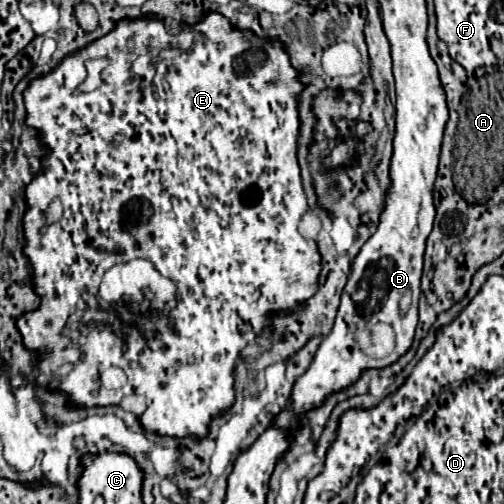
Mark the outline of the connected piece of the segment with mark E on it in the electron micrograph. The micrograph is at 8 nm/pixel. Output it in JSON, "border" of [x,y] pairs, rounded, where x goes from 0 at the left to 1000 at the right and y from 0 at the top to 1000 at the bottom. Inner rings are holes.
{"border":[[[409,24],[409,28],[405,28],[405,36],[401,36],[401,40],[397,40],[397,44],[393,44],[393,48],[381,48],[381,52],[361,52],[361,60],[365,60],[365,67],[363,67],[363,65],[361,65],[361,63],[359,63],[359,65],[357,65],[357,67],[349,67],[349,71],[341,71],[341,67],[333,67],[333,60],[329,60],[329,56],[327,56],[327,50],[325,50],[325,40],[321,40],[321,36],[310,36],[310,32],[302,32],[302,28],[290,28],[290,32],[278,32],[278,36],[242,36],[242,40],[238,40],[238,44],[230,44],[230,52],[226,52],[226,60],[218,60],[218,63],[214,63],[214,67],[210,67],[210,71],[202,71],[202,75],[194,75],[194,79],[187,79],[187,83],[179,83],[179,87],[171,87],[171,91],[167,91],[167,95],[159,95],[159,99],[151,99],[151,103],[147,103],[147,107],[135,107],[135,111],[131,111],[131,115],[123,115],[123,119],[119,119],[119,127],[115,127],[115,131],[111,131],[111,135],[107,135],[107,139],[99,139],[99,143],[95,143],[95,147],[91,147],[91,151],[75,151],[75,155],[67,155],[67,159],[63,159],[63,163],[60,163],[60,167],[56,167],[56,175],[52,175],[52,179],[48,179],[48,187],[44,187],[44,190],[48,190],[48,210],[52,210],[52,250],[60,250],[60,254],[67,254],[67,258],[71,258],[71,270],[75,270],[75,278],[79,278],[79,282],[83,282],[83,290],[87,290],[87,294],[91,294],[91,298],[99,298],[99,302],[95,302],[95,306],[91,306],[91,310],[83,310],[83,313],[79,313],[79,321],[83,321],[83,329],[79,329],[79,341],[75,341],[75,345],[71,345],[71,349],[67,349],[67,357],[63,357],[63,361],[60,361],[60,365],[56,365],[56,369],[52,369],[52,397],[56,397],[56,413],[52,413],[52,421],[48,421],[48,476],[52,476],[52,484],[48,484],[48,508],[52,508],[52,512],[56,512],[56,516],[60,516],[60,528],[63,528],[63,552],[60,552],[60,563],[63,563],[63,571],[67,571],[67,579],[71,579],[71,583],[75,583],[75,591],[79,591],[79,607],[75,607],[75,611],[71,611],[71,615],[63,615],[63,619],[48,619],[48,623],[44,623],[44,627],[36,627],[36,631],[32,631],[32,651],[36,651],[36,659],[40,659],[40,663],[44,663],[44,683],[48,683],[48,690],[52,690],[52,694],[60,694],[60,698],[63,698],[63,706],[67,706],[67,714],[71,714],[71,718],[75,718],[75,742],[99,742],[99,734],[103,734],[103,730],[119,730],[119,726],[123,726],[123,722],[131,722],[131,718],[135,718],[135,722],[143,722],[143,730],[147,730],[147,734],[143,734],[143,738],[139,738],[139,742],[131,742],[131,750],[127,750],[127,754],[123,754],[123,758],[119,758],[119,762],[79,762],[79,766],[91,766],[91,770],[95,770],[95,774],[111,774],[111,770],[115,770],[115,774],[119,774],[119,778],[127,778],[127,782],[131,782],[131,786],[135,786],[135,802],[139,802],[139,806],[147,806],[147,810],[183,810],[183,806],[230,806],[230,802],[238,802],[238,794],[242,794],[242,790],[246,790],[246,786],[250,786],[250,782],[246,782],[246,774],[210,774],[210,770],[206,770],[206,766],[202,766],[202,758],[198,758],[198,738],[202,738],[202,734],[210,734],[210,730],[218,730],[218,726],[238,726],[238,730],[242,730],[242,734],[246,734],[246,738],[250,738],[250,746],[254,746],[254,766],[258,766],[258,770],[262,770],[262,774],[266,774],[266,778],[270,778],[270,782],[286,782],[286,790],[290,790],[290,813],[286,813],[286,817],[282,817],[282,821],[278,821],[278,825],[274,825],[274,833],[278,833],[278,841],[282,841],[282,849],[286,849],[286,853],[290,853],[290,857],[306,857],[306,861],[313,861],[313,865],[337,865],[337,869],[369,869],[369,865],[385,865],[385,869],[405,869],[405,865],[413,865],[413,845],[417,845],[417,833],[425,833],[425,829],[433,829],[433,825],[440,825],[440,821],[444,821],[444,817],[448,817],[448,813],[456,813],[456,810],[460,810],[460,806],[464,806],[464,734],[468,734],[468,714],[472,714],[472,706],[476,706],[476,698],[480,698],[480,694],[484,694],[484,690],[488,690],[488,687],[492,687],[492,683],[496,683],[496,679],[500,679],[500,675],[508,675],[508,671],[512,671],[512,667],[520,667],[520,663],[540,663],[540,631],[544,631],[544,627],[556,627],[556,623],[583,623],[583,619],[591,619],[591,615],[599,615],[599,607],[603,607],[603,599],[607,599],[607,595],[611,595],[611,591],[615,591],[615,587],[623,587],[623,583],[627,583],[627,575],[631,575],[631,544],[635,544],[635,536],[639,536],[639,508],[635,508],[635,500],[631,500],[631,484],[627,484],[627,476],[607,476],[607,472],[599,472],[599,468],[595,468],[595,464],[591,464],[591,440],[595,440],[595,433],[599,433],[599,429],[603,429],[603,421],[611,421],[611,393],[607,393],[607,385],[603,385],[603,373],[599,373],[599,353],[595,353],[595,329],[591,329],[591,313],[587,313],[587,302],[591,302],[591,266],[595,266],[595,234],[591,234],[591,206],[595,206],[595,183],[599,183],[599,179],[603,179],[603,175],[607,175],[607,171],[603,171],[603,167],[599,167],[599,163],[595,163],[595,147],[599,147],[599,143],[595,143],[595,139],[587,139],[587,135],[583,135],[583,131],[579,131],[579,127],[575,127],[575,107],[571,107],[571,103],[567,103],[567,99],[563,99],[563,87],[560,87],[560,83],[556,83],[556,79],[536,79],[536,75],[528,75],[528,71],[512,71],[512,67],[504,67],[504,63],[496,63],[496,60],[476,60],[476,56],[468,56],[468,52],[464,52],[464,48],[456,48],[456,40],[452,40],[452,36],[448,36],[448,32],[440,32],[440,28],[433,28],[433,24]],[[254,75],[262,75],[262,79],[266,79],[266,87],[270,87],[270,95],[266,95],[266,107],[254,107],[254,99],[250,99],[250,79],[254,79]],[[353,91],[357,91],[357,95],[361,95],[361,103],[357,103],[357,111],[353,111],[353,115],[349,115],[349,119],[345,119],[345,131],[333,131],[333,143],[325,143],[325,147],[317,147],[317,143],[313,143],[313,151],[310,151],[310,155],[306,155],[306,159],[304,159],[304,161],[302,161],[302,167],[298,167],[298,171],[290,171],[290,179],[286,179],[286,183],[282,183],[282,179],[278,179],[278,163],[274,163],[274,159],[270,159],[270,151],[266,151],[266,155],[262,155],[262,159],[258,159],[258,151],[254,151],[254,147],[258,147],[258,143],[254,143],[254,139],[258,139],[258,127],[262,127],[262,119],[266,119],[266,111],[274,111],[274,107],[292,107],[292,103],[294,103],[294,95],[298,95],[298,99],[300,99],[300,105],[302,105],[302,107],[317,107],[317,103],[319,103],[319,101],[321,101],[321,99],[325,99],[325,97],[327,97],[327,95],[329,95],[329,99],[335,99],[335,97],[343,97],[343,95],[349,95],[349,93],[353,93]],[[202,111],[206,111],[206,115],[214,115],[214,119],[218,119],[218,127],[214,127],[214,131],[210,131],[210,135],[206,135],[206,139],[202,139],[202,143],[198,143],[198,155],[202,155],[202,167],[198,167],[198,171],[194,171],[194,175],[190,175],[190,179],[187,179],[187,183],[167,183],[167,187],[159,187],[159,190],[147,190],[147,179],[151,179],[151,175],[155,175],[155,171],[159,171],[159,167],[163,167],[163,163],[167,163],[167,159],[171,159],[171,151],[175,151],[175,143],[171,143],[171,131],[167,131],[167,119],[175,119],[175,115],[202,115]],[[460,147],[468,147],[468,155],[492,155],[492,147],[500,147],[500,187],[488,187],[488,167],[484,167],[484,171],[480,171],[480,159],[448,159],[448,155],[460,155]],[[472,187],[476,187],[476,194],[480,194],[480,187],[484,187],[484,202],[480,202],[480,198],[476,198],[476,202],[472,202],[472,198],[464,198],[464,190],[472,190]],[[496,198],[500,198],[500,226],[480,226],[480,214],[484,214],[484,210],[492,210],[492,206],[496,206]],[[107,393],[119,393],[119,401],[123,401],[123,413],[127,413],[127,421],[123,421],[123,433],[119,433],[119,437],[111,437],[111,440],[95,440],[95,425],[91,425],[91,413],[95,413],[95,409],[99,409],[99,401],[103,401],[103,397],[107,397]],[[266,512],[286,512],[286,516],[298,516],[298,520],[302,520],[302,524],[306,524],[306,528],[310,528],[310,536],[313,536],[313,540],[317,540],[317,544],[321,544],[321,548],[325,548],[325,552],[341,552],[341,556],[349,556],[349,560],[353,560],[353,607],[349,607],[349,611],[345,611],[345,615],[337,615],[337,623],[333,623],[333,635],[337,635],[337,639],[345,639],[345,651],[341,651],[341,655],[333,655],[333,651],[329,651],[329,647],[325,647],[325,651],[321,651],[321,671],[325,671],[325,694],[298,694],[298,690],[294,690],[294,683],[290,683],[290,679],[294,679],[294,671],[290,671],[290,667],[230,667],[230,663],[226,663],[226,659],[222,659],[222,655],[218,655],[218,651],[214,651],[214,647],[206,647],[206,643],[190,643],[190,635],[194,635],[194,639],[202,639],[202,635],[198,635],[198,631],[190,631],[190,623],[187,623],[187,619],[183,619],[183,615],[179,615],[179,611],[171,611],[171,603],[167,603],[167,595],[163,595],[163,583],[167,583],[167,579],[173,579],[173,581],[177,581],[177,583],[187,583],[187,585],[188,585],[188,583],[190,583],[190,577],[194,577],[194,573],[196,573],[196,567],[198,567],[198,563],[200,563],[200,558],[202,558],[202,548],[206,548],[206,540],[210,540],[210,536],[218,536],[218,532],[222,532],[222,528],[230,528],[230,524],[242,524],[242,520],[258,520],[258,516],[266,516]]]}

